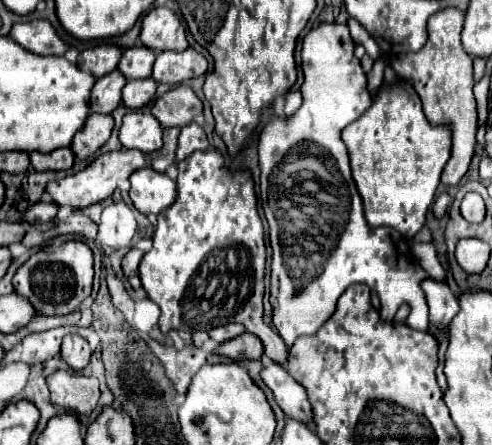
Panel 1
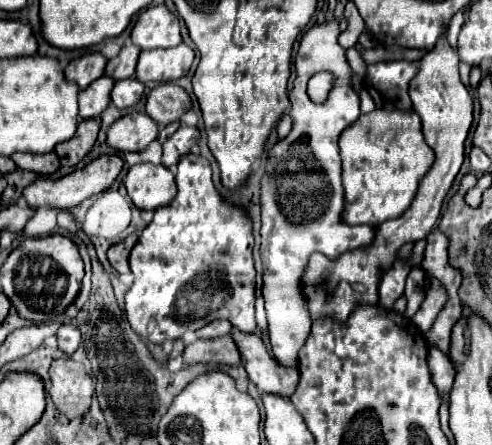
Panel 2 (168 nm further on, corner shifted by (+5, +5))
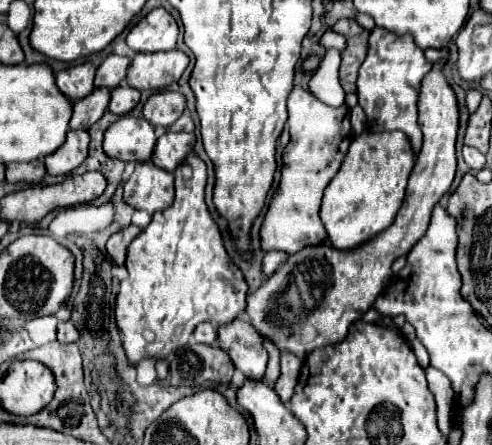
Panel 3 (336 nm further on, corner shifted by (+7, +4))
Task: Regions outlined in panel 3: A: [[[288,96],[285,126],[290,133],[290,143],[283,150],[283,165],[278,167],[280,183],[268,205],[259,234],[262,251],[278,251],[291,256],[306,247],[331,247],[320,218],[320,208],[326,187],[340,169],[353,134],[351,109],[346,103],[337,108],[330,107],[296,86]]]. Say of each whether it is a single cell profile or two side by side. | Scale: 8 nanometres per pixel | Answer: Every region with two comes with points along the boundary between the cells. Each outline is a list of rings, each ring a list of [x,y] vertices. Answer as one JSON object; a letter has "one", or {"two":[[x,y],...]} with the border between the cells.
{"A":"one"}

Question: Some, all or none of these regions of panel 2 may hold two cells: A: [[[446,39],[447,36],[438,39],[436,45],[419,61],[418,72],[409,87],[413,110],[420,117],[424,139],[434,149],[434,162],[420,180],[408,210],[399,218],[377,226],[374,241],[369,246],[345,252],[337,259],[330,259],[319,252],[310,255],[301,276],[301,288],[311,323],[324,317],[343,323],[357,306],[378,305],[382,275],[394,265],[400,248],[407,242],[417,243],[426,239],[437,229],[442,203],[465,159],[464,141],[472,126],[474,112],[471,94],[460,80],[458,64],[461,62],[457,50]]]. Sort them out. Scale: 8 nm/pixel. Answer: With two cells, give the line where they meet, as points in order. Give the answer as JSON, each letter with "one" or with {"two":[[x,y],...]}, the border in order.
{"A":"one"}

